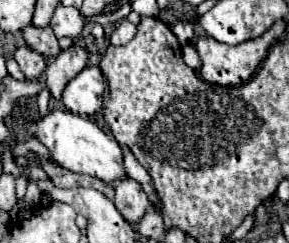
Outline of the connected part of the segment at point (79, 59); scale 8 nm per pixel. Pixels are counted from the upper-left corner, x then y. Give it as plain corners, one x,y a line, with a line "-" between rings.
73,45
65,51
61,51
49,65
47,65
47,87
53,95
53,99
61,99
61,93
63,89
67,87
67,83
77,75
81,73
85,67
87,67
87,59
89,59
89,53
85,47
79,47
79,45

